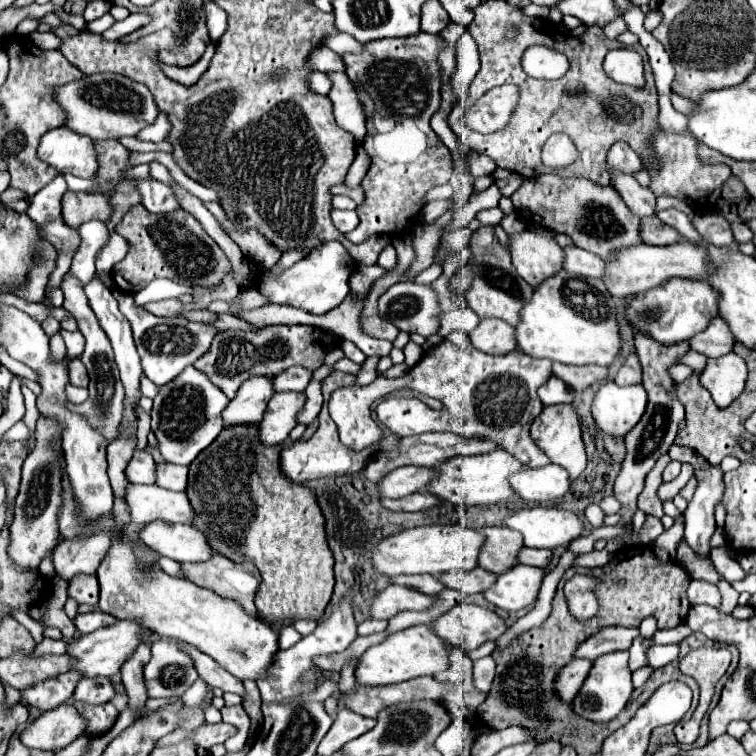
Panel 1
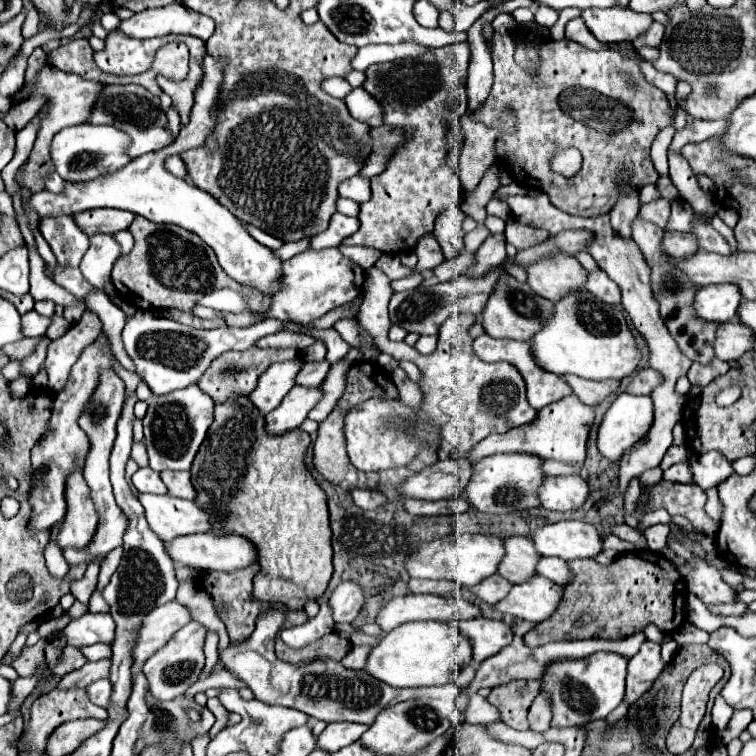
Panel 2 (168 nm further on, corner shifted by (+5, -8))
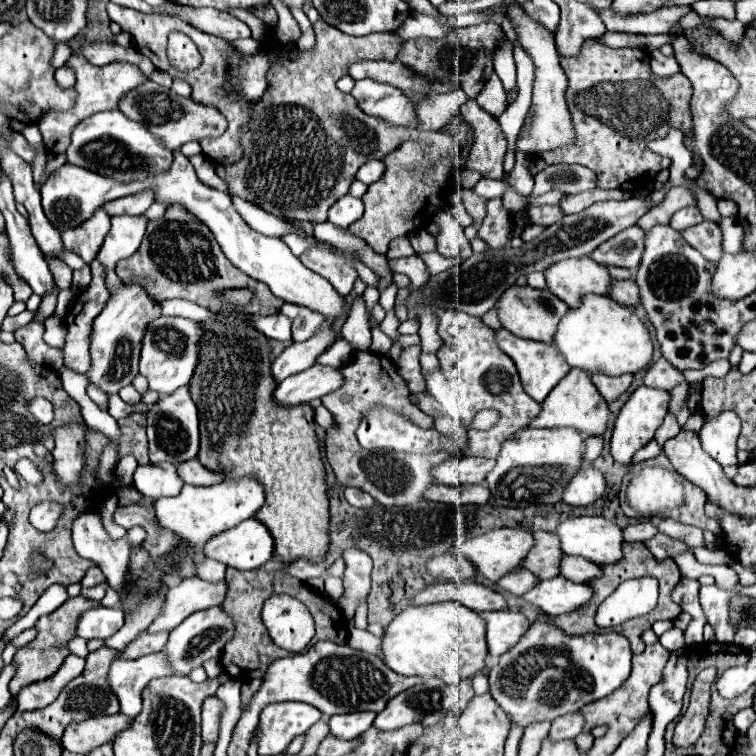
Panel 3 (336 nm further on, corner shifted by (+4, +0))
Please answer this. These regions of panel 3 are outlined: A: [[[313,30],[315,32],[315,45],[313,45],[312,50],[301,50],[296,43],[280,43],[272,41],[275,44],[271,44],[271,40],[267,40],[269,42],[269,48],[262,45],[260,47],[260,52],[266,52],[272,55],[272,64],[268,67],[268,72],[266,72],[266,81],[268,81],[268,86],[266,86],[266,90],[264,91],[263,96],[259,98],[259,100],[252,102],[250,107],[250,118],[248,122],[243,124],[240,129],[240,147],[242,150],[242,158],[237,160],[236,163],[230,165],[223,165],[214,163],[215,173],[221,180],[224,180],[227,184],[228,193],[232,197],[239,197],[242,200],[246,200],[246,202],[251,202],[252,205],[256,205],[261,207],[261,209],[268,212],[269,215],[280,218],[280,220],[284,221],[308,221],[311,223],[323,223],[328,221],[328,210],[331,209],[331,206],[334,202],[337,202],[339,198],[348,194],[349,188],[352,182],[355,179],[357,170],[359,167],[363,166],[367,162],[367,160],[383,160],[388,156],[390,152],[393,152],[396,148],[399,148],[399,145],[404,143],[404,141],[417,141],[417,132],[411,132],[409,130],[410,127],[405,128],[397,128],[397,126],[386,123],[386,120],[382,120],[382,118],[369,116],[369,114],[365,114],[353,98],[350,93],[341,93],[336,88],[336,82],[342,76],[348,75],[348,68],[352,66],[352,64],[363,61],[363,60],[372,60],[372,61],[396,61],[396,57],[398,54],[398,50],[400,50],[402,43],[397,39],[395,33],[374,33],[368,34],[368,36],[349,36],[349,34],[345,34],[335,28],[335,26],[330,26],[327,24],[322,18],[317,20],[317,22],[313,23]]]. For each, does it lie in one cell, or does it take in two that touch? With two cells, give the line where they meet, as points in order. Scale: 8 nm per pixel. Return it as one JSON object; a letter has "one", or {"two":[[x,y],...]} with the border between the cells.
{"A":"one"}

